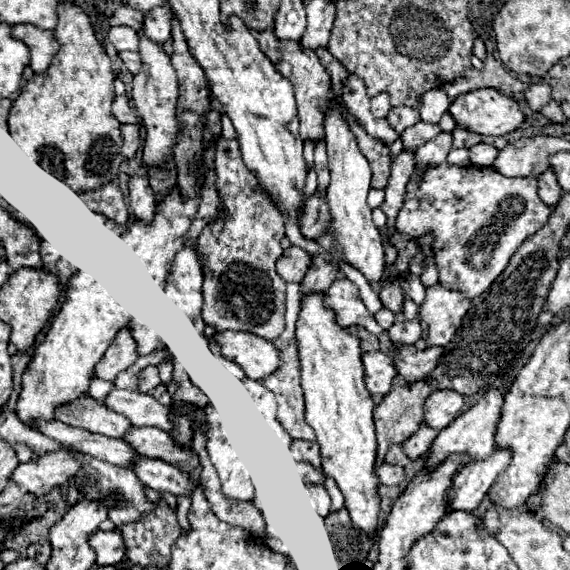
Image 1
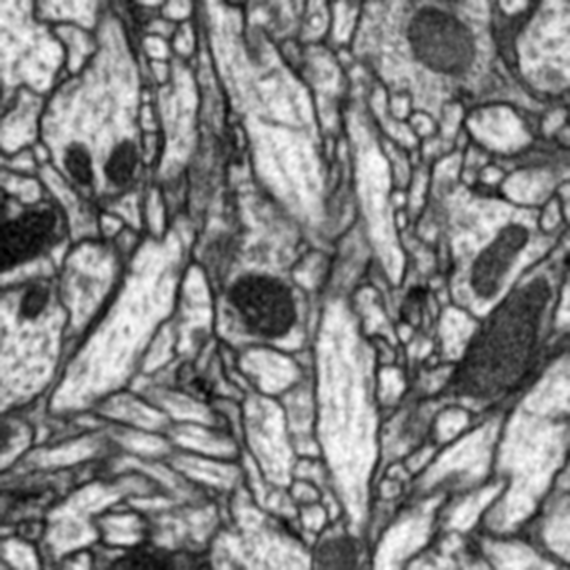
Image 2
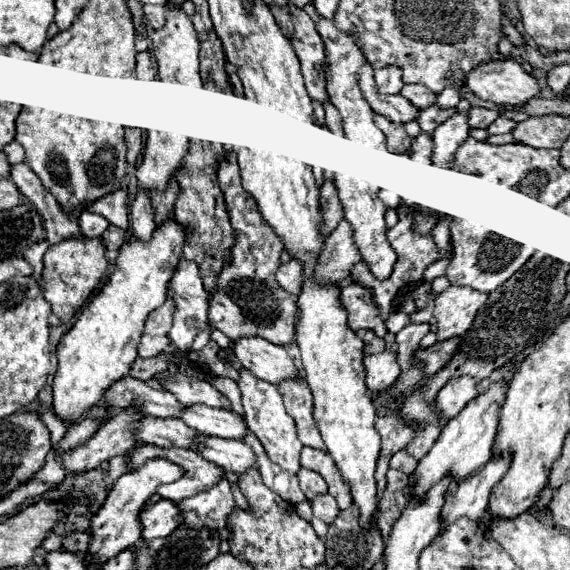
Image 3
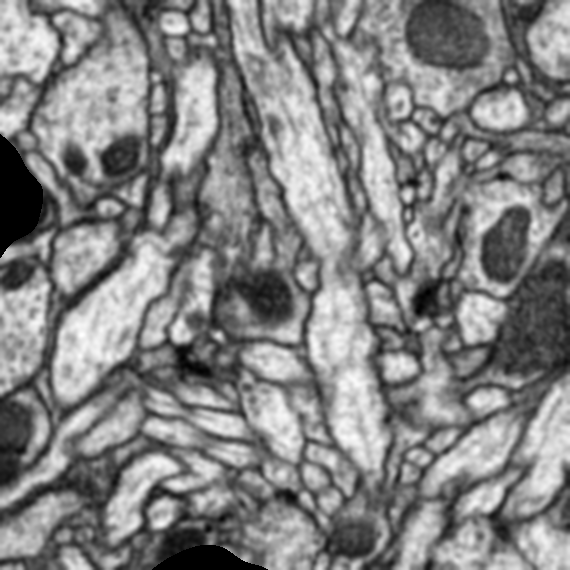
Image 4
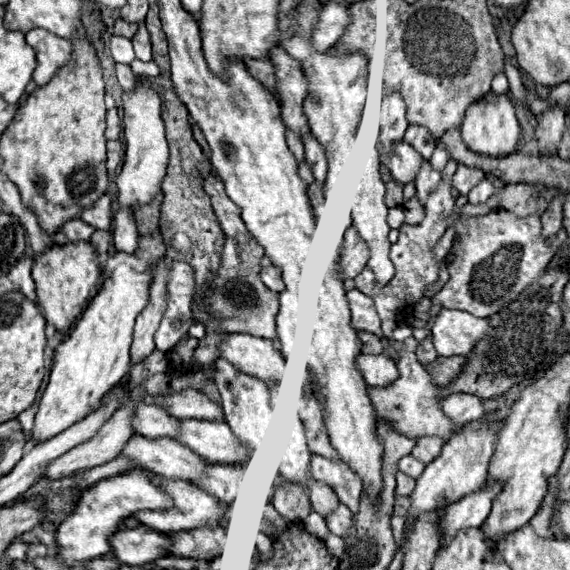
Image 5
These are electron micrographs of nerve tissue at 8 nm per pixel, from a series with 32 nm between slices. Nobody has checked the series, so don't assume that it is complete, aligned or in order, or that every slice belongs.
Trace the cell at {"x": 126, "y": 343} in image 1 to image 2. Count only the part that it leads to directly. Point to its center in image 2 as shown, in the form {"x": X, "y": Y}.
{"x": 161, "y": 351}

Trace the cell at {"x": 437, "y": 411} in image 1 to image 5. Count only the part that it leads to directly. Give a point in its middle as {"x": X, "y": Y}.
{"x": 464, "y": 409}

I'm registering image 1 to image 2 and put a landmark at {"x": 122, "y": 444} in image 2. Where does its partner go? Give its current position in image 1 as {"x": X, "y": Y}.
{"x": 98, "y": 454}

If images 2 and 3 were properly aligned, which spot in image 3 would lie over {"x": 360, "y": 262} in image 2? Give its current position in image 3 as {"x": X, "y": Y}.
{"x": 343, "y": 266}

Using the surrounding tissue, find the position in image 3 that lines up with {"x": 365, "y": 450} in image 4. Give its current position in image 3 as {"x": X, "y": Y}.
{"x": 355, "y": 459}

